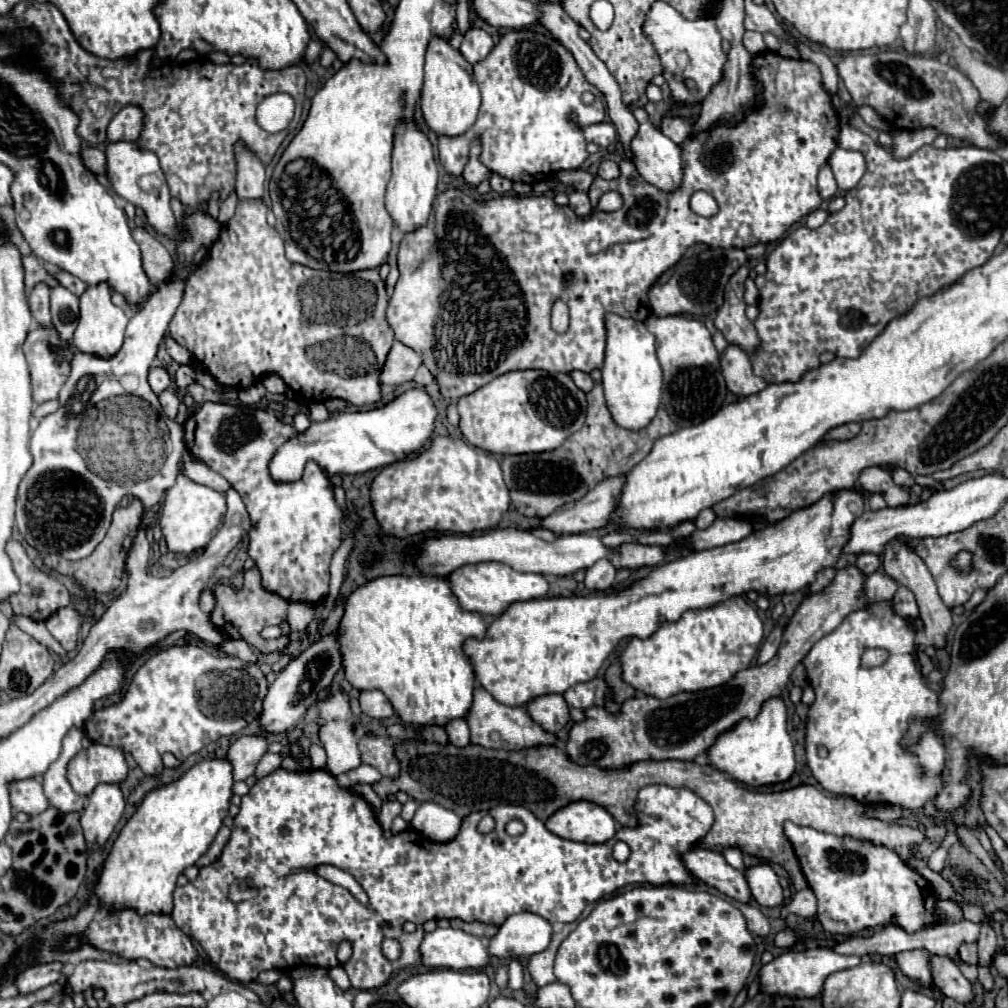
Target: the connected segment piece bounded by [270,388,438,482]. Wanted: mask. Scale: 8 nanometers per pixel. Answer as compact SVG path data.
M412 388L386 406L364 412L340 412L326 422L314 422L304 434L288 440L270 460L270 474L276 482L294 482L302 476L304 464L316 460L330 476L362 474L384 468L416 454L434 432L438 410L426 390Z

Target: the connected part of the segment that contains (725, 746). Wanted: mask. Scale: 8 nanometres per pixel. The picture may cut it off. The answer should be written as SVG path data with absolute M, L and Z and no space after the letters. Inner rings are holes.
M780 696L768 698L768 702L764 702L764 706L760 708L760 714L752 722L744 718L744 722L736 726L736 730L720 734L720 738L716 738L716 746L712 746L712 750L708 750L706 756L710 764L716 766L718 770L754 788L788 780L796 770L796 760L794 760L794 746L786 730L784 700Z

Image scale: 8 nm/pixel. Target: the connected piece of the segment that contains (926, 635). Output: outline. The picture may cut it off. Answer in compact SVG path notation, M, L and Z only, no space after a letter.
M892 542L892 544L886 546L886 550L884 550L884 554L882 554L882 564L884 564L886 574L892 576L898 584L902 584L902 586L906 586L908 590L912 590L912 594L914 594L914 598L916 598L916 602L918 602L920 620L923 628L916 632L917 649L920 650L920 648L918 648L920 636L922 636L922 644L926 644L926 647L934 646L936 650L944 648L944 646L946 646L944 642L946 642L948 630L952 628L952 614L950 614L950 608L944 606L942 598L940 598L940 594L938 594L938 590L936 590L936 582L934 582L932 574L928 572L928 568L924 566L922 558L916 556L910 546L906 546L906 544L902 544L902 542Z

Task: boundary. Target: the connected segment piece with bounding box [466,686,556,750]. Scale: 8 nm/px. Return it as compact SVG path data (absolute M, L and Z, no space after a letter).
M482 686L474 688L474 700L468 710L466 722L470 726L470 736L474 744L480 744L484 748L506 748L506 750L522 750L530 746L540 746L540 744L554 744L556 738L542 730L526 712L524 706L512 708L506 704L496 702Z

